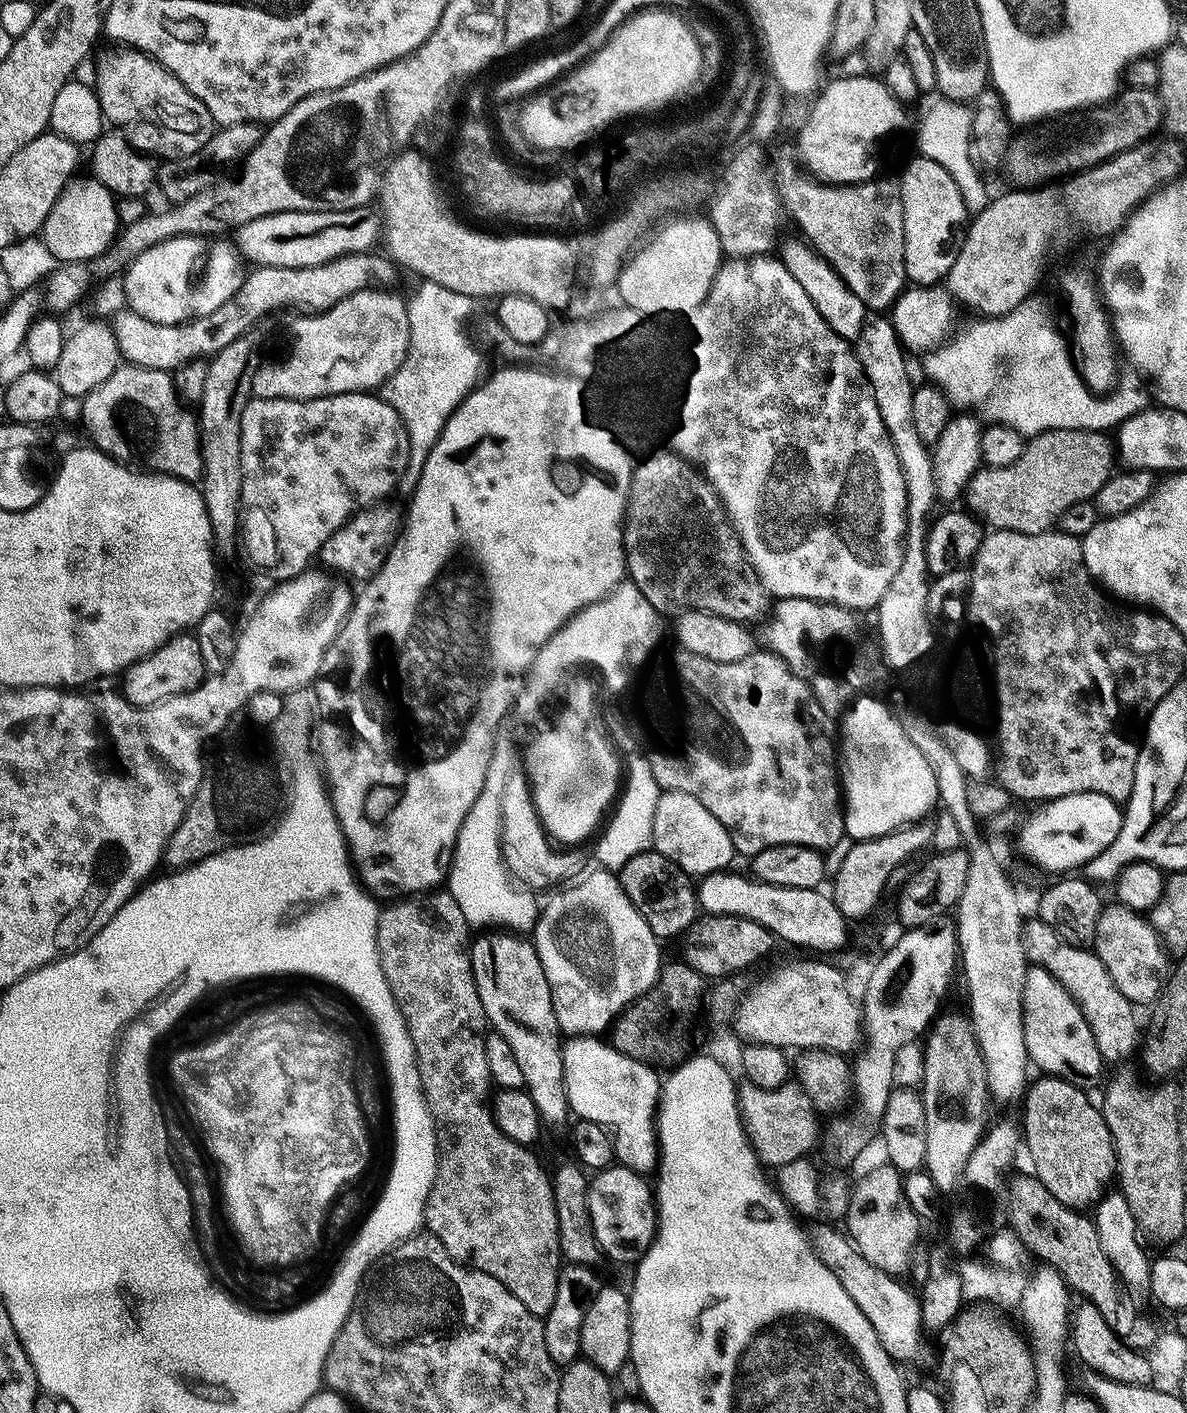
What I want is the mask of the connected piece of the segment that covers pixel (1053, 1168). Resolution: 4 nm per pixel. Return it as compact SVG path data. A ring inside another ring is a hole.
M1045 1075L1029 1087L1023 1101L1024 1124L1022 1140L1028 1146L1028 1156L1032 1159L1035 1179L1042 1182L1055 1200L1072 1211L1084 1212L1095 1207L1107 1191L1106 1184L1117 1175L1116 1144L1110 1134L1103 1111L1092 1105L1092 1100L1080 1086L1061 1080L1058 1076Z

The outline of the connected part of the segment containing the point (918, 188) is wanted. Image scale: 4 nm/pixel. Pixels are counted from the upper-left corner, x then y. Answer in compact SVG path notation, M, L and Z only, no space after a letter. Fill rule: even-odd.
M915 158L902 179L906 218L906 274L913 285L934 288L943 285L954 270L962 237L970 223L970 213L958 190L958 182L946 174L938 162Z

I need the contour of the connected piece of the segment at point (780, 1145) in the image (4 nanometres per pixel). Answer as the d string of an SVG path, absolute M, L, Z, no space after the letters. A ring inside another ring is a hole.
M747 1082L741 1083L738 1091L740 1093L740 1116L744 1119L748 1141L752 1143L752 1148L765 1169L782 1170L794 1162L804 1160L815 1150L819 1140L821 1143L821 1117L811 1100L807 1098L776 1100L780 1099L777 1093L767 1092Z

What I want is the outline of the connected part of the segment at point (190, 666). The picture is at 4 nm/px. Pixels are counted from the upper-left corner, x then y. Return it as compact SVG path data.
M195 634L175 636L162 650L150 654L123 673L122 695L136 708L156 708L176 696L187 696L195 688L204 687L206 669L202 658L202 646L198 646Z

